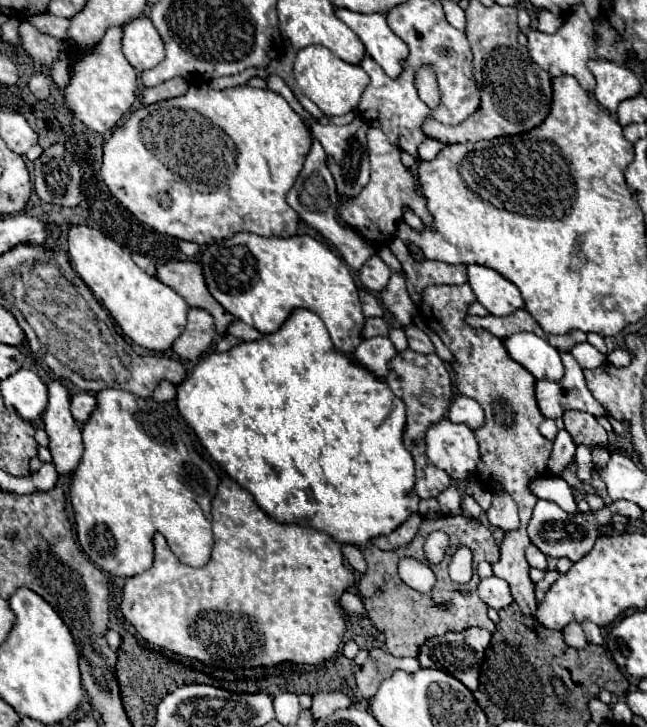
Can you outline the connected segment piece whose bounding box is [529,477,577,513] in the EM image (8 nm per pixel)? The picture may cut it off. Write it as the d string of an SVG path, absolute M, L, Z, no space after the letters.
M537 477L529 483L531 493L537 499L549 499L555 501L561 509L567 513L577 513L577 505L573 499L571 487L565 483L565 479L553 479L553 477Z

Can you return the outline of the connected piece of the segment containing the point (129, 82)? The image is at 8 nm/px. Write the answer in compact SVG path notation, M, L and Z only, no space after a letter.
M111 27L105 33L103 41L89 55L75 59L71 81L63 91L75 117L97 133L107 133L117 127L117 123L137 101L137 71L131 67L121 51L121 37L121 27Z

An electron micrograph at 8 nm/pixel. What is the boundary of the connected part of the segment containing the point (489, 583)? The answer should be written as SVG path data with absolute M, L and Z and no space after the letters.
M487 577L487 579L481 579L479 585L477 585L477 593L479 597L483 599L483 603L487 607L493 607L493 609L505 609L511 605L511 591L509 591L509 585L499 579L499 577Z

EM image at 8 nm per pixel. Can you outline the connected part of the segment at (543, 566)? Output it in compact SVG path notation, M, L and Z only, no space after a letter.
M529 545L527 547L527 561L529 561L531 567L541 569L541 571L547 571L547 557L535 545Z

